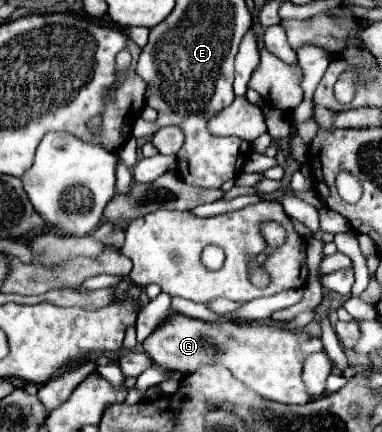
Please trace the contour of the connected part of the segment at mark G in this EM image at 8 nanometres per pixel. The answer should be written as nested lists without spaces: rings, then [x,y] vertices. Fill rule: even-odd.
[[[172,311],[170,321],[154,329],[154,333],[150,333],[142,345],[152,361],[166,371],[180,371],[190,375],[200,365],[222,363],[236,379],[244,381],[244,385],[260,397],[286,405],[312,400],[304,389],[302,365],[310,353],[322,351],[322,341],[304,331],[294,333],[276,325],[236,325],[236,321],[206,323],[176,311]]]

